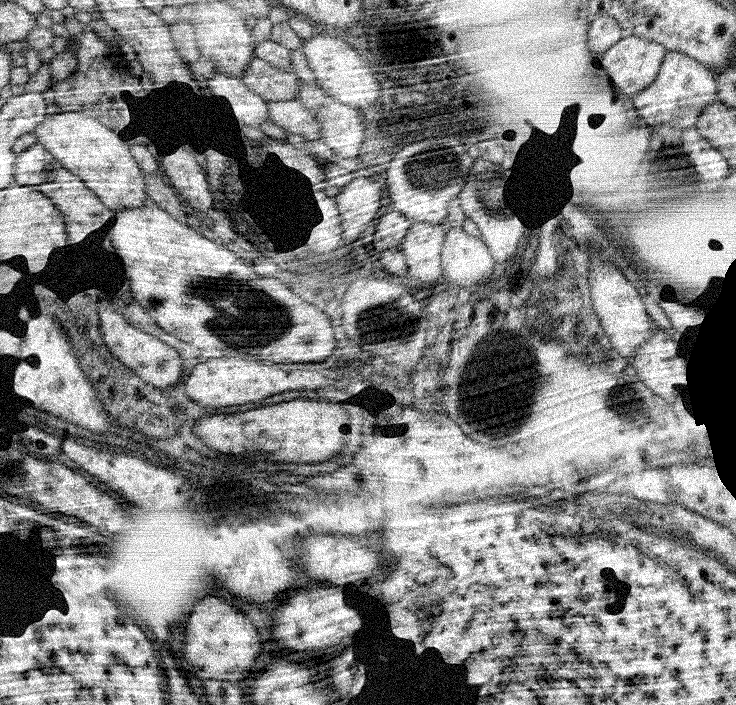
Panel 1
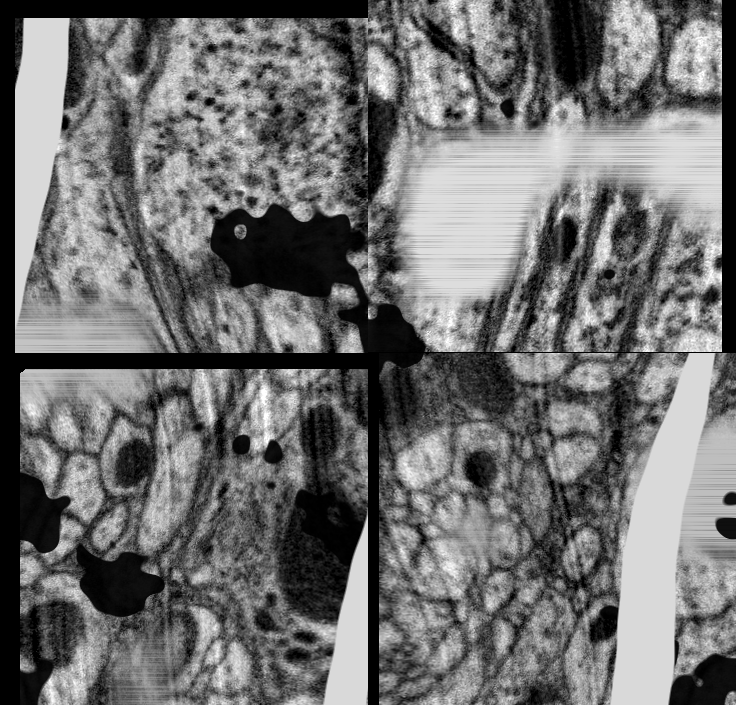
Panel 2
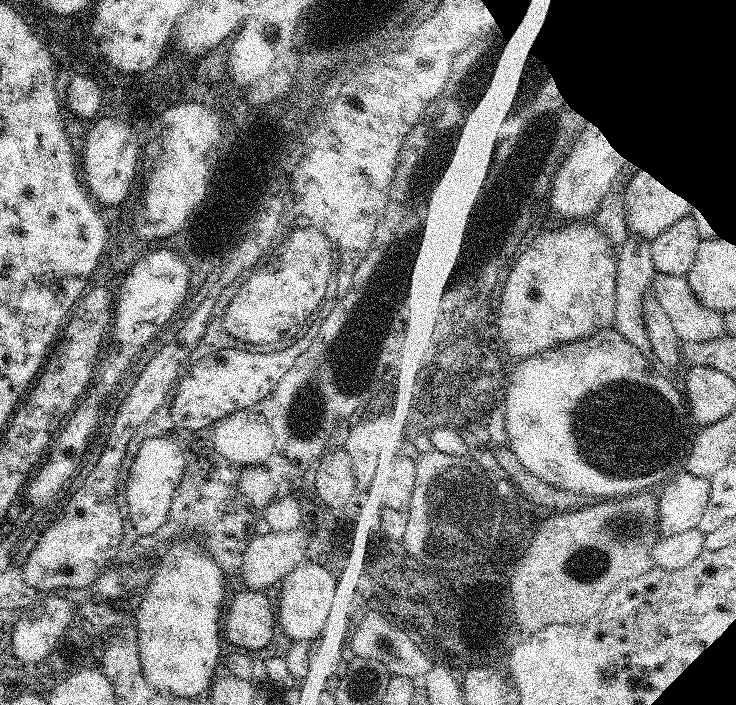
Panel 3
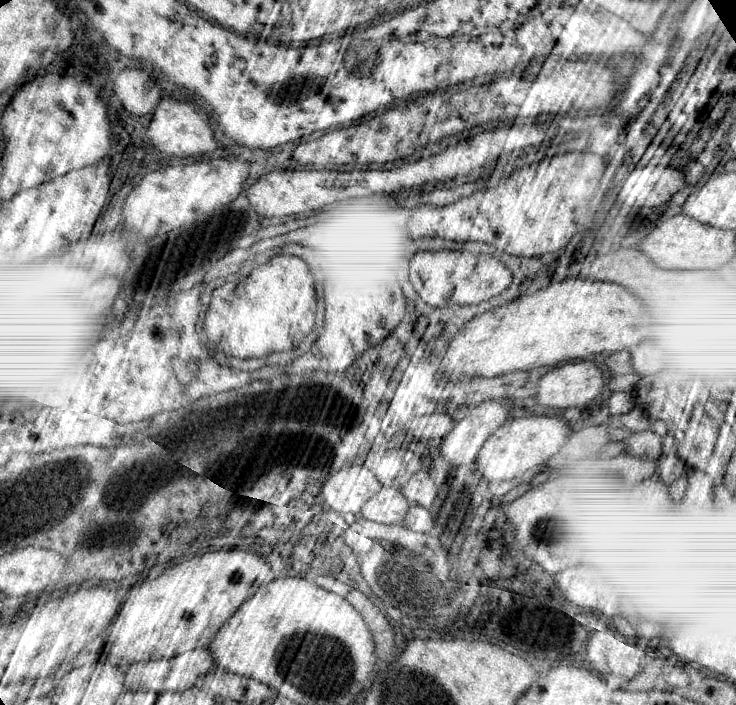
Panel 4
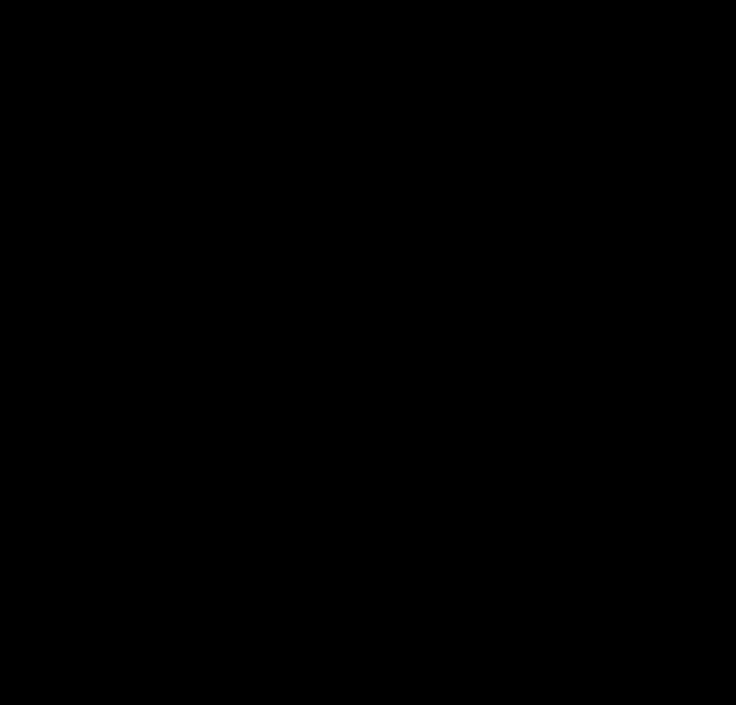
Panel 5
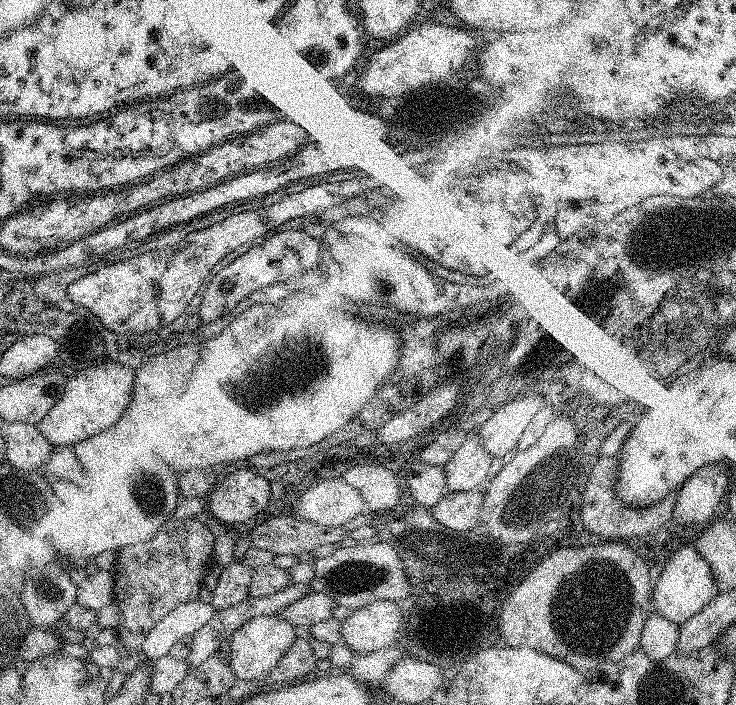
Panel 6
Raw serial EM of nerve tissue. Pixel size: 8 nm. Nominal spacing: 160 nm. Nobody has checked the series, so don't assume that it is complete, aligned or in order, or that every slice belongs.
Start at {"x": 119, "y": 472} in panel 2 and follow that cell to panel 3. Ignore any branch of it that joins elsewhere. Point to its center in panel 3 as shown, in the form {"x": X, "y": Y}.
{"x": 714, "y": 394}

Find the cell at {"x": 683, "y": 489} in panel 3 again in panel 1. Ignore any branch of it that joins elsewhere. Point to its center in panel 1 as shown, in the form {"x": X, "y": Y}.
{"x": 632, "y": 63}

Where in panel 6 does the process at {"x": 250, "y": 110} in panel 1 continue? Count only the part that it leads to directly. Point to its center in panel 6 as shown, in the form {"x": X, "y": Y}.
{"x": 270, "y": 579}

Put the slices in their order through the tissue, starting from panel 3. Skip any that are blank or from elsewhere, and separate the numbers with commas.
3, 4, 6, 2, 1

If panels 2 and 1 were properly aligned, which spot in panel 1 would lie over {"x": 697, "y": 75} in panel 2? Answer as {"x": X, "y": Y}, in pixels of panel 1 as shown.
{"x": 229, "y": 631}

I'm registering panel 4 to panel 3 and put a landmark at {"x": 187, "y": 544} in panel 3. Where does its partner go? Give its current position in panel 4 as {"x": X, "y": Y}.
{"x": 511, "y": 324}

